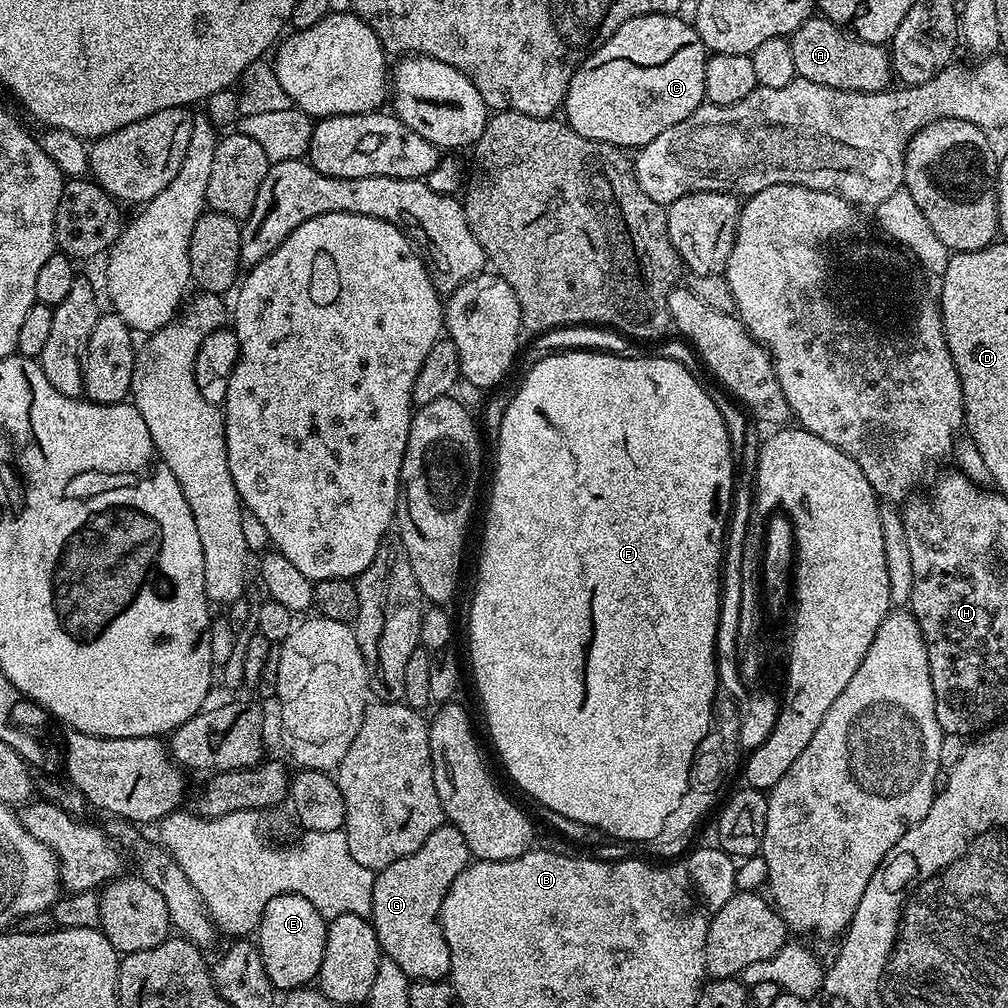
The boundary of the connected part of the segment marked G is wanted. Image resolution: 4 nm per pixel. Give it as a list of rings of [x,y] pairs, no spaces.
[[[443,823],[414,854],[390,862],[376,872],[372,895],[372,929],[380,943],[380,951],[393,959],[410,981],[444,980],[452,971],[450,946],[440,925],[442,902],[458,874],[468,867],[470,853],[466,838],[453,824]]]

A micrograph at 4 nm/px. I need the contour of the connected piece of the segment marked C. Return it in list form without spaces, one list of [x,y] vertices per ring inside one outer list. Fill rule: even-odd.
[[[650,14],[649,16],[630,18],[630,22],[622,22],[622,26],[618,26],[616,33],[602,47],[591,52],[581,62],[579,68],[576,69],[574,75],[570,78],[568,93],[562,105],[562,112],[566,117],[566,123],[578,134],[582,134],[582,138],[614,144],[621,150],[629,150],[628,148],[639,150],[645,144],[649,144],[654,138],[658,138],[658,134],[662,134],[662,130],[670,130],[670,126],[682,122],[682,118],[690,118],[690,114],[694,114],[694,110],[698,110],[700,105],[705,103],[706,100],[704,94],[706,90],[706,66],[708,65],[710,53],[705,48],[700,35],[696,33],[695,27],[689,21],[687,24],[686,21],[680,19],[679,15],[663,16],[662,14]]]

